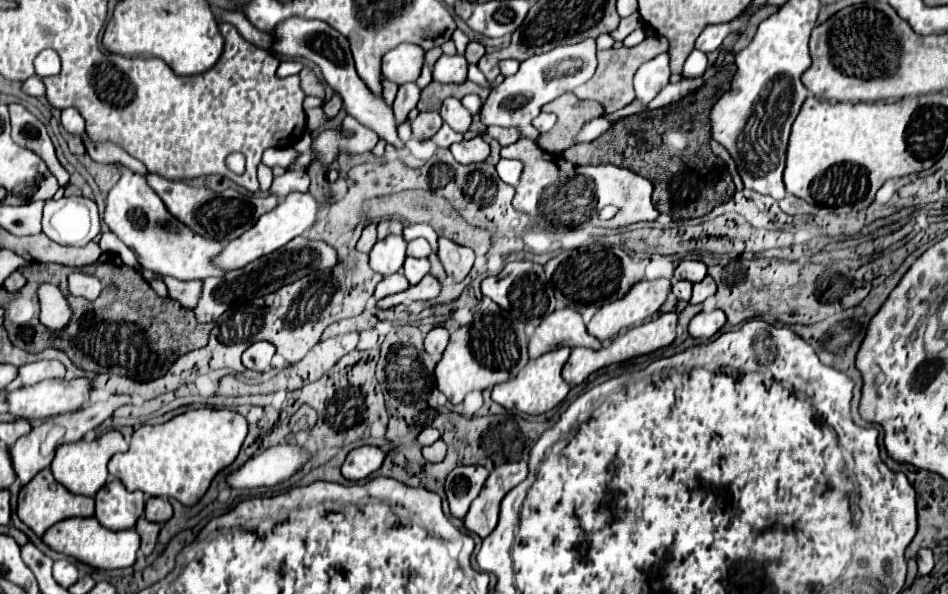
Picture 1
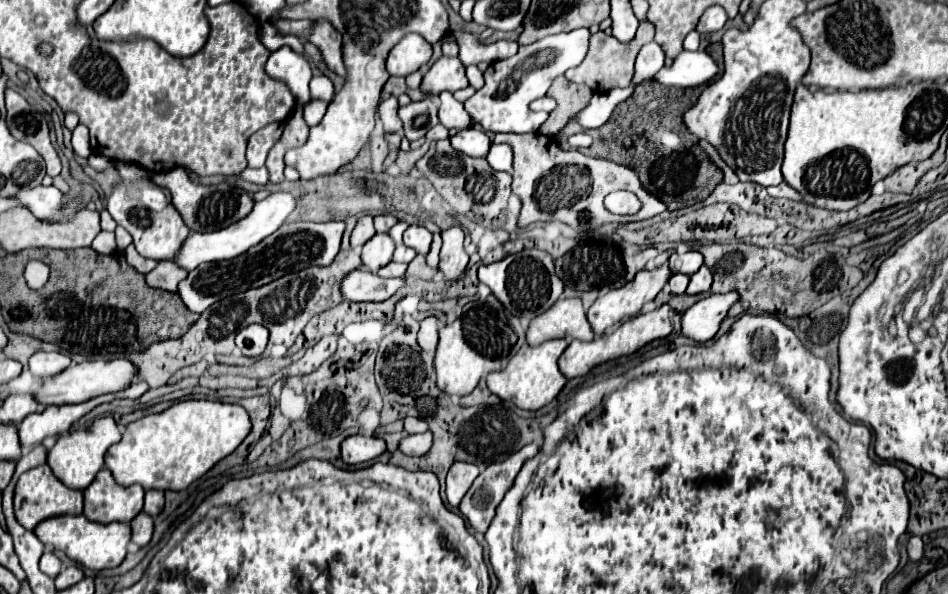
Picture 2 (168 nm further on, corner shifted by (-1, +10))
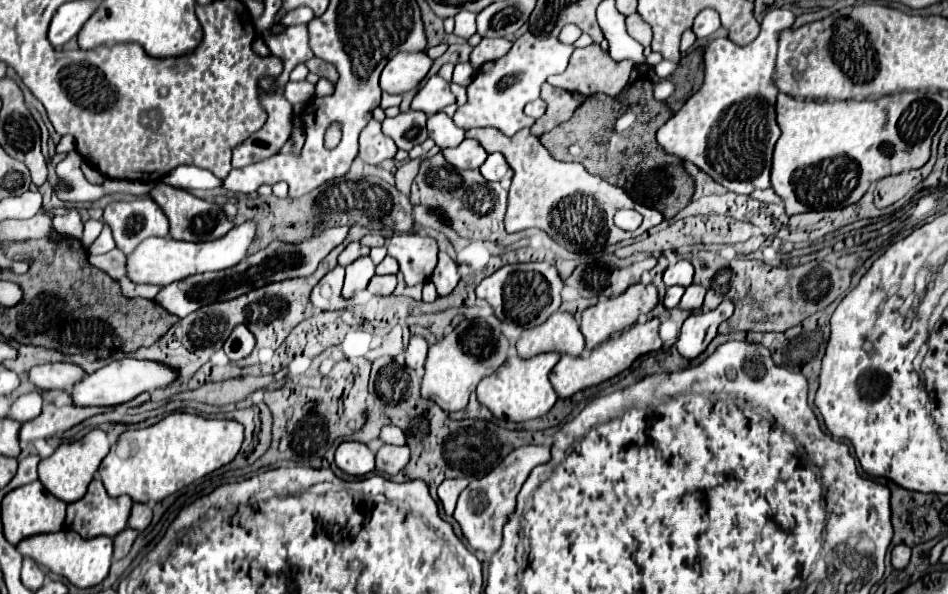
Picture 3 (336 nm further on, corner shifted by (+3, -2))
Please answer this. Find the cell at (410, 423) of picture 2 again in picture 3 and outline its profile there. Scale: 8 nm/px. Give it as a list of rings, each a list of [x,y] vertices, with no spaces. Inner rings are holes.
[[[390,424],[380,430],[380,440],[382,440],[384,444],[398,444],[398,446],[406,444],[404,432],[402,432],[400,428],[396,428],[396,426],[390,426]]]

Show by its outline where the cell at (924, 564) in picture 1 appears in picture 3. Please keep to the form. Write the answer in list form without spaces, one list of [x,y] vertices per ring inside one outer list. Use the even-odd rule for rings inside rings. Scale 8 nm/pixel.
[[[898,544],[892,548],[892,566],[894,568],[898,568],[898,570],[906,568],[908,560],[910,560],[910,548],[906,544]]]

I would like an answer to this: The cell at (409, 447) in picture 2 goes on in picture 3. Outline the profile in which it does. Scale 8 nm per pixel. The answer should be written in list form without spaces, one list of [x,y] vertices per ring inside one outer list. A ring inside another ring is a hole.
[[[384,444],[376,452],[376,470],[394,476],[408,464],[408,458],[410,458],[408,446],[388,446],[388,444]]]

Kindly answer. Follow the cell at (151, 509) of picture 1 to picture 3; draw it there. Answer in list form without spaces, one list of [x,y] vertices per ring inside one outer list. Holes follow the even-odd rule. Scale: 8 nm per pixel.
[[[134,504],[130,518],[128,518],[128,526],[134,530],[144,530],[152,520],[152,508],[148,504]]]

